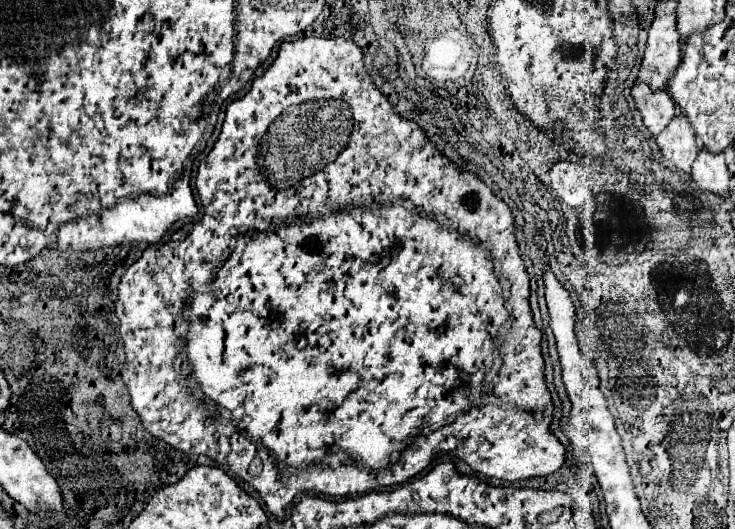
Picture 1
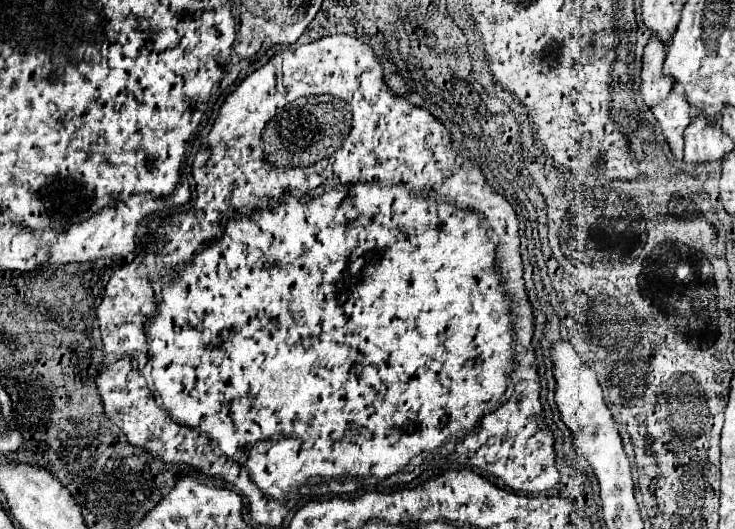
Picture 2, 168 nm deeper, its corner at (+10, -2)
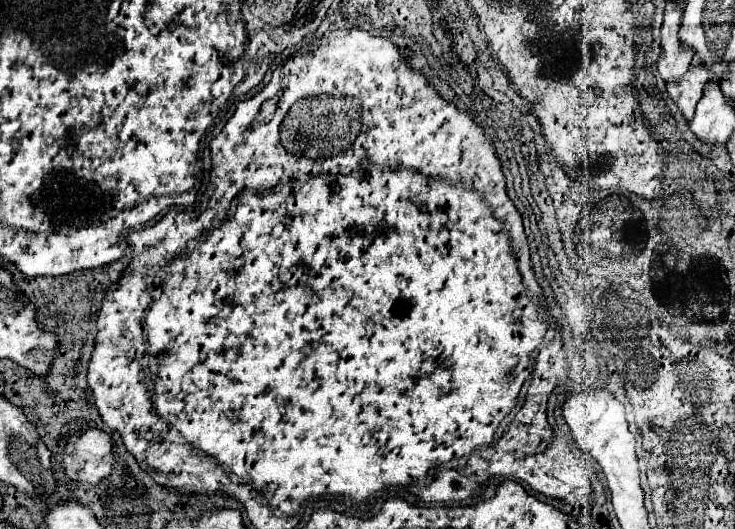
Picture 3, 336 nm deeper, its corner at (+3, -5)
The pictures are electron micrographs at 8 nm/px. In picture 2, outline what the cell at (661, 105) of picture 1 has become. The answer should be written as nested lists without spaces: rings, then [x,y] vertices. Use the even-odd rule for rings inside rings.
[[[652,36],[644,48],[642,82],[640,82],[640,94],[648,108],[654,108],[662,100],[666,100],[666,96],[672,90],[670,78],[662,74],[662,64],[664,64],[664,44]]]

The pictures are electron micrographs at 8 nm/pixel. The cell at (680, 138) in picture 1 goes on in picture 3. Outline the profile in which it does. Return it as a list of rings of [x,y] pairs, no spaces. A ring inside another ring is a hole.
[[[697,59],[693,61],[693,65],[689,67],[689,71],[683,77],[669,79],[667,93],[681,107],[687,121],[691,121],[695,105],[701,99],[703,87],[709,79],[711,79],[709,69],[705,65],[701,65],[701,61],[697,61]]]

